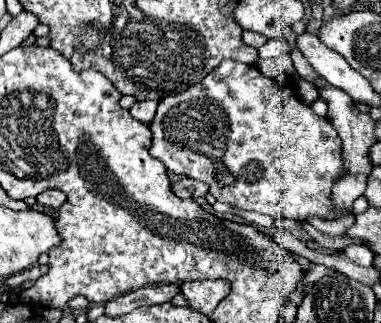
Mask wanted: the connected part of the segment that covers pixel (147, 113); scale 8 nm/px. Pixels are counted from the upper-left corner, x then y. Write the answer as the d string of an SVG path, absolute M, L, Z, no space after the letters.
M146 100L146 102L136 102L132 108L130 108L130 114L140 120L142 124L150 124L156 116L156 106L158 102L156 100Z

